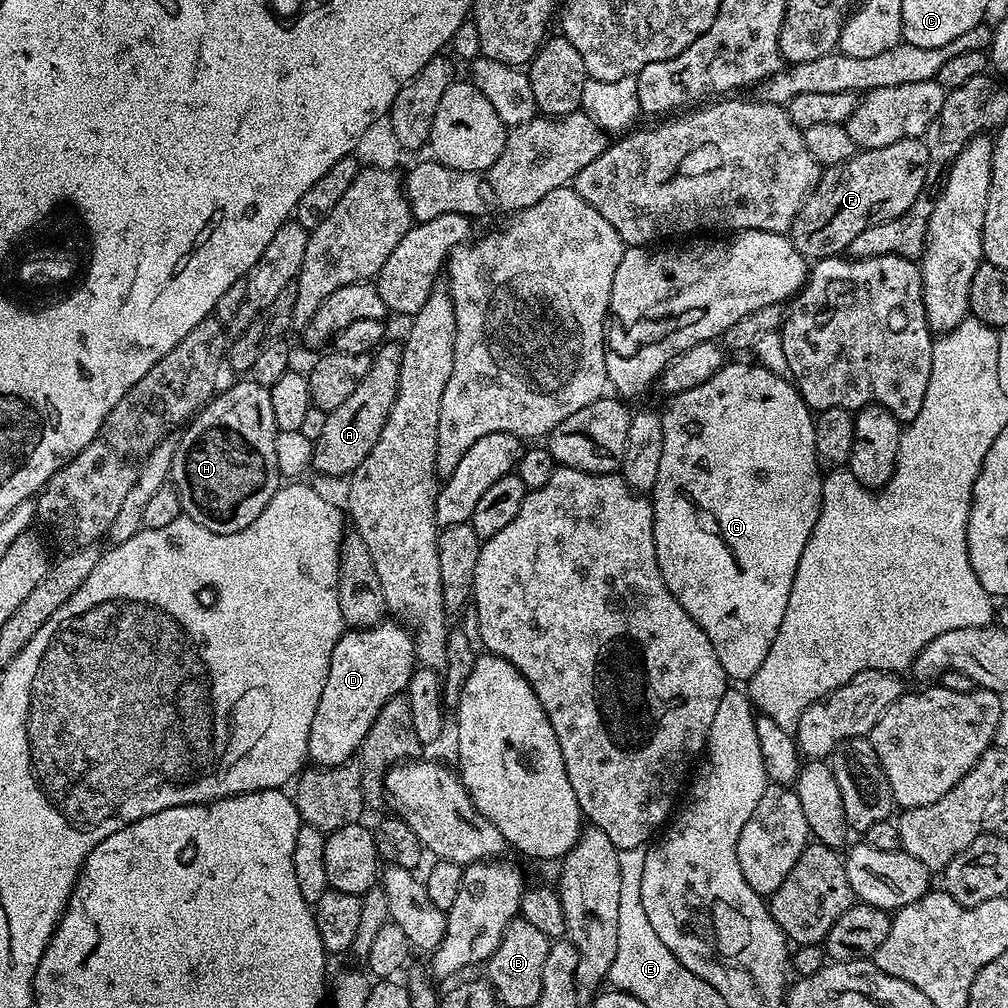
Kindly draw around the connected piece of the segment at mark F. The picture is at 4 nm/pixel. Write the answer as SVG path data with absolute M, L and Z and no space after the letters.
M923 139L899 140L890 146L866 148L857 151L852 159L825 167L821 171L815 188L808 193L804 205L798 210L790 229L792 245L800 251L801 256L809 261L825 260L827 256L839 256L847 253L850 242L875 224L898 218L914 206L914 202L925 191L924 183L928 180L930 157Z

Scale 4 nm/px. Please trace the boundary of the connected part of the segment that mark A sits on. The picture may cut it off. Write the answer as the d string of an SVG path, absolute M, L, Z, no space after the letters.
M389 341L380 345L372 356L370 370L366 378L354 386L354 394L342 402L334 411L328 413L326 427L322 435L312 445L312 468L324 476L347 477L374 450L374 442L394 410L394 399L397 398L399 375L401 374L401 350L403 345Z

